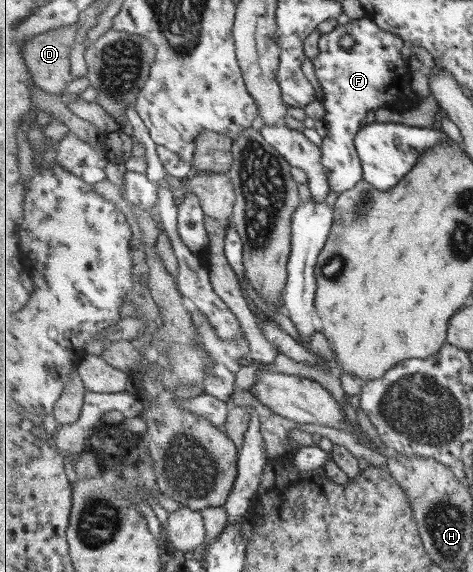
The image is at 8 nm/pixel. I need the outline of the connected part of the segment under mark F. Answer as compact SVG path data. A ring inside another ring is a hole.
M363 17L360 20L353 20L342 27L336 26L330 33L322 37L321 43L318 45L319 54L313 60L315 76L321 84L323 90L323 105L327 109L324 124L328 128L328 135L323 138L321 150L323 151L323 165L329 175L329 185L331 191L340 195L341 193L351 190L358 186L364 180L364 172L358 149L355 145L356 137L362 130L361 124L367 118L367 114L371 110L379 110L385 106L395 104L401 98L401 84L399 80L407 80L409 78L409 64L401 54L403 48L403 38L393 32L387 32L380 28L373 20ZM349 35L355 38L355 46L351 48L343 48L341 44L342 36Z

